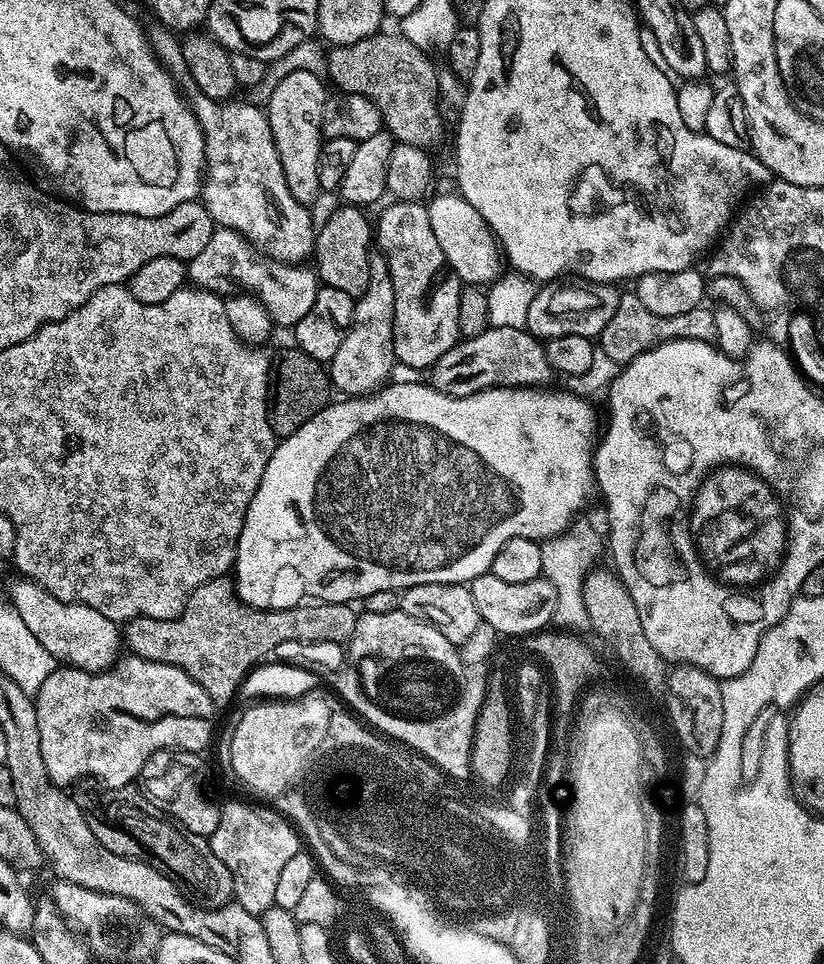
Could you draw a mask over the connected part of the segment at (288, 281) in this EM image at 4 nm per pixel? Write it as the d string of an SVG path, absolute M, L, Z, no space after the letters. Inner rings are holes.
M217 227L212 233L210 242L199 252L194 259L187 261L188 280L195 287L206 291L219 293L220 288L227 284L237 284L237 289L257 297L264 309L270 314L273 325L288 324L295 326L306 313L310 306L314 306L314 298L318 287L318 276L311 267L291 266L279 262L265 262L255 258L253 249L244 237L229 228ZM312 271L312 272L311 272ZM276 284L280 288L276 288Z

